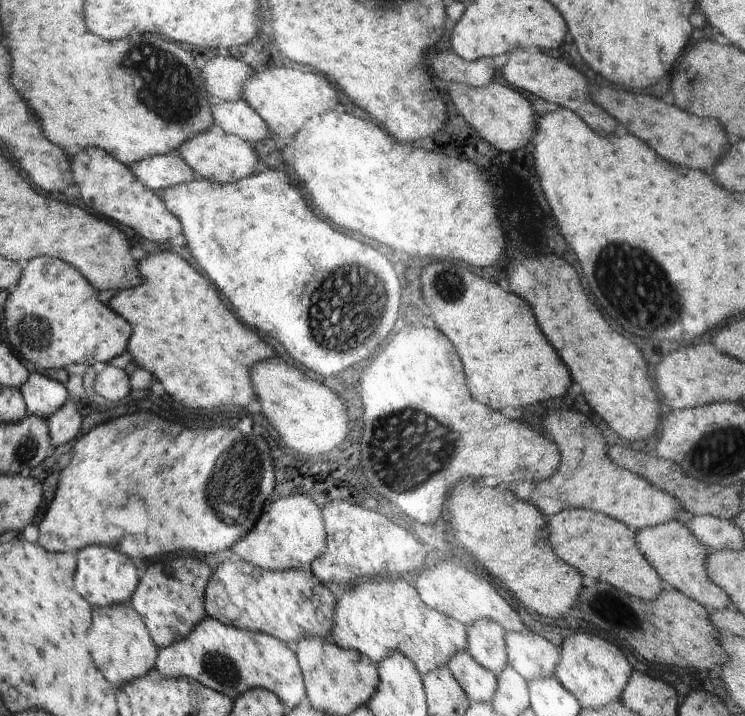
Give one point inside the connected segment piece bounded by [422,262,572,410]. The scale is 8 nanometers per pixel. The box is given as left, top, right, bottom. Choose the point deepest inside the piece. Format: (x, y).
(507, 362)

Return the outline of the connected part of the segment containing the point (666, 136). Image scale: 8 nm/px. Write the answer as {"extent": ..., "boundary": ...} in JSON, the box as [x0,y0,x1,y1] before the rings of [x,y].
{"extent":[589,86,728,174],"boundary":[[[604,86],[604,88],[591,87],[589,93],[590,98],[610,116],[614,116],[620,124],[624,124],[628,132],[636,132],[640,140],[648,140],[648,144],[654,146],[660,156],[672,162],[706,170],[708,174],[712,174],[712,164],[720,160],[720,156],[728,148],[724,128],[720,126],[718,120],[710,120],[710,118],[702,120],[698,116],[680,110],[677,106],[665,103],[662,99],[642,96],[636,91],[615,90]]]}

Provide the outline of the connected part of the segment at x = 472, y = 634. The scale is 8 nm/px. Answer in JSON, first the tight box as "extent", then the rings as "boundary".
{"extent":[467,620,507,677],"boundary":[[[476,620],[467,629],[467,651],[470,656],[496,677],[507,665],[505,634],[507,631],[494,620]]]}

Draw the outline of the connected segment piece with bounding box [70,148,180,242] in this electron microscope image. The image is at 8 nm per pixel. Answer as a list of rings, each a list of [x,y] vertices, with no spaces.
[[[82,148],[80,154],[70,158],[74,186],[78,188],[80,200],[98,216],[128,226],[154,242],[166,242],[180,234],[180,220],[166,210],[159,193],[146,188],[136,180],[132,170],[114,156],[108,156],[100,148]]]

